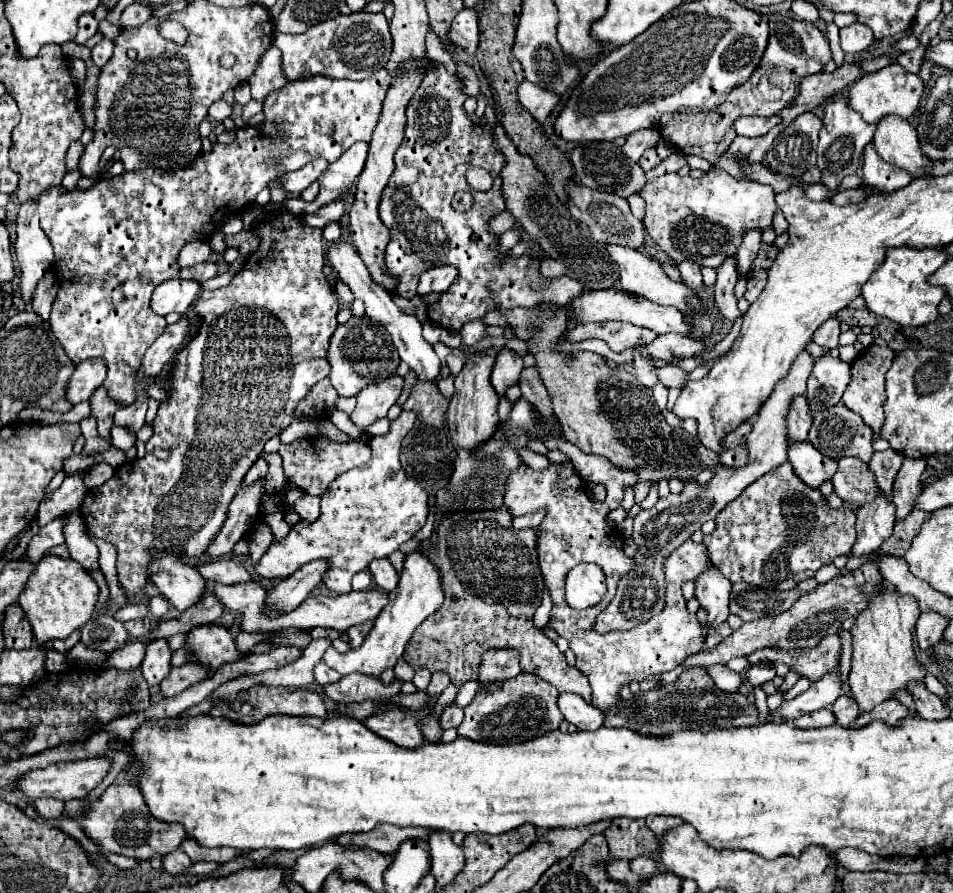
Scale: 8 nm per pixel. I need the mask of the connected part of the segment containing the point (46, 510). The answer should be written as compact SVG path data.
M82 469L74 475L68 475L64 479L64 483L52 491L38 507L38 523L44 525L48 523L50 519L54 519L54 515L62 513L62 511L70 511L70 509L78 509L80 501L78 499L84 499L86 497L86 485L84 485L84 475L88 473L88 469Z

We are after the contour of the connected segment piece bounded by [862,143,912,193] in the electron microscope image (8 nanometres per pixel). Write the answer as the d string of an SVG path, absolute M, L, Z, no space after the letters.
M872 143L864 149L862 171L864 171L862 183L868 185L868 187L872 187L872 189L876 189L876 191L882 191L882 193L890 193L890 191L902 189L902 187L906 187L912 181L906 175L906 171L898 171L898 167L894 167L892 163L886 163L874 151Z

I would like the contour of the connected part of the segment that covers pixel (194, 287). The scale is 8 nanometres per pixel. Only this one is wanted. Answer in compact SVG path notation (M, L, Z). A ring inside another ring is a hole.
M174 277L174 279L160 283L160 287L154 289L150 307L156 315L168 315L172 311L182 315L194 303L198 293L200 293L200 283Z

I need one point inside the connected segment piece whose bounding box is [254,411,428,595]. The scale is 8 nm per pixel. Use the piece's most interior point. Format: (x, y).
(368, 512)

